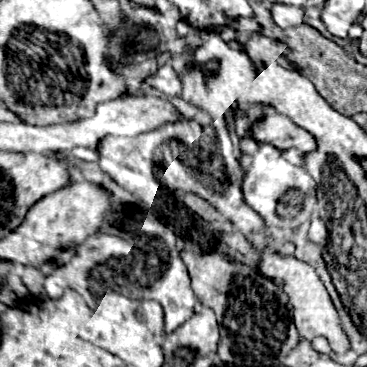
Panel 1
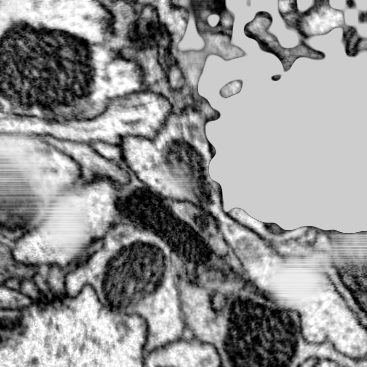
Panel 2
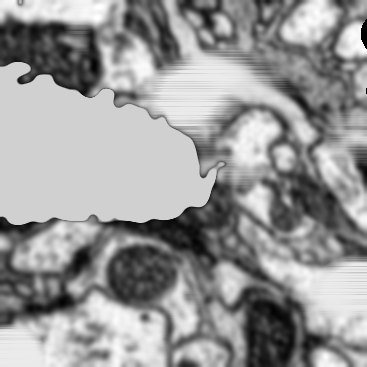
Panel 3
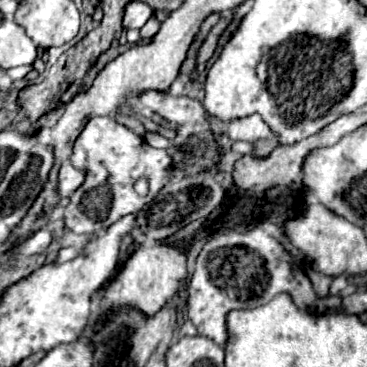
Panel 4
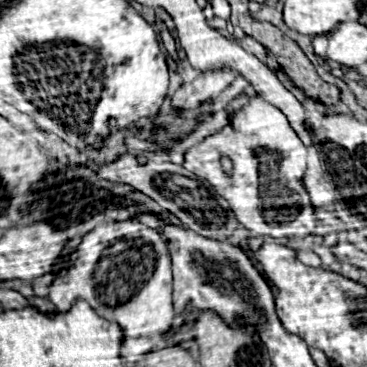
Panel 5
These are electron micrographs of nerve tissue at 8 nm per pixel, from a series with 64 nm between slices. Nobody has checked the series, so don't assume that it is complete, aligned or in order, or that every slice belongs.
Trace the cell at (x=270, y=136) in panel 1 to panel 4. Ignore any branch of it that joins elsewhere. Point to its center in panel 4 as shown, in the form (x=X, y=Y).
(x=69, y=177)

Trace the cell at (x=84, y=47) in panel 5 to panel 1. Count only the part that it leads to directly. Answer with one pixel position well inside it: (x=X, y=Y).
(x=44, y=57)

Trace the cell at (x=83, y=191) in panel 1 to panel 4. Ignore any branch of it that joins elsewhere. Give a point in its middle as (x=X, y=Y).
(x=334, y=246)

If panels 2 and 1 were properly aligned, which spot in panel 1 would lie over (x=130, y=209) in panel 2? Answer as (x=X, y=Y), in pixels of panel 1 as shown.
(x=106, y=220)

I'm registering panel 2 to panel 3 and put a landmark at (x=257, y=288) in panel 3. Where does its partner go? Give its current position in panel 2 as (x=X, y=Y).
(x=248, y=299)

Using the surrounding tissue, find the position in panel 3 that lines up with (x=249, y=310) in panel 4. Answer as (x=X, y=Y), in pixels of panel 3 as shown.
(x=138, y=309)

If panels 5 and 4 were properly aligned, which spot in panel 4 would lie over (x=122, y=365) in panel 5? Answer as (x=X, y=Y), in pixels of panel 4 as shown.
(x=232, y=349)

